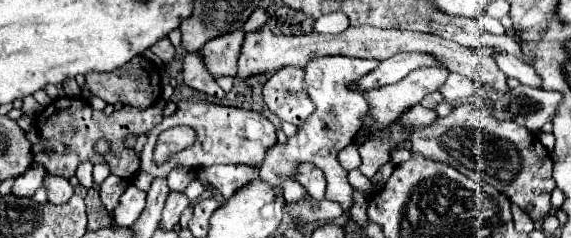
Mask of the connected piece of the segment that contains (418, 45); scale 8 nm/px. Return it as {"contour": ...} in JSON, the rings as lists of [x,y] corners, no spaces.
{"contour":[[[265,25],[257,33],[247,33],[243,39],[241,55],[239,55],[239,79],[249,79],[255,75],[273,75],[281,67],[295,65],[295,67],[305,67],[311,59],[315,57],[325,57],[325,55],[347,55],[347,57],[365,57],[365,59],[389,59],[397,53],[405,51],[419,51],[419,53],[431,53],[439,57],[449,71],[457,71],[465,77],[471,77],[477,83],[485,83],[497,91],[509,91],[507,87],[507,77],[497,69],[497,63],[491,57],[479,57],[473,49],[463,47],[459,43],[447,41],[437,35],[429,33],[419,33],[419,31],[401,31],[401,29],[377,29],[377,27],[347,27],[339,35],[321,35],[321,33],[305,33],[305,35],[275,35],[271,29]]]}

